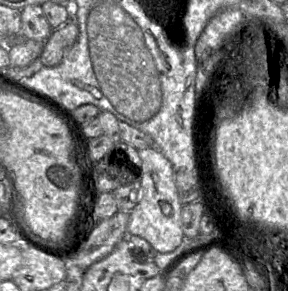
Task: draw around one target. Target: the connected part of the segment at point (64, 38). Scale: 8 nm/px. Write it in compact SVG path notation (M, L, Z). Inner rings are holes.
M69 19L61 27L53 30L50 37L45 41L39 57L43 66L54 67L58 65L74 45L78 35L79 28L75 19Z

